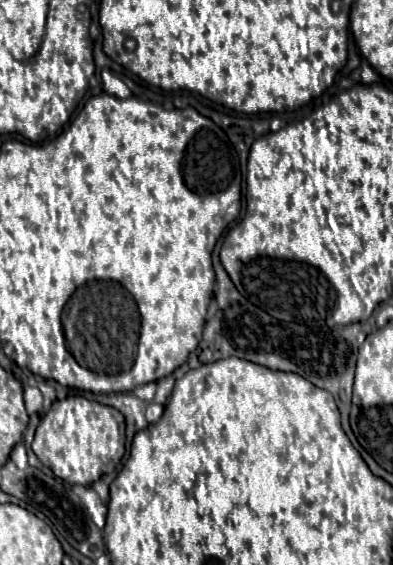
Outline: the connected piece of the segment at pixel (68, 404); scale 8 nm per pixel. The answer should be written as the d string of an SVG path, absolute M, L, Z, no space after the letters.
M73 395L53 401L51 409L41 417L31 449L39 461L57 477L71 485L91 485L101 475L115 471L125 453L125 419L115 407L87 401Z

